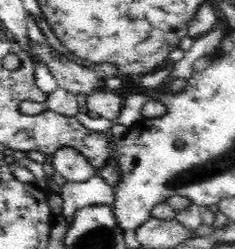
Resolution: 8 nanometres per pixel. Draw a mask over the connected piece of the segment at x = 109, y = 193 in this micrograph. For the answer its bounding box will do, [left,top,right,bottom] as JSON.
[47,174,115,224]

